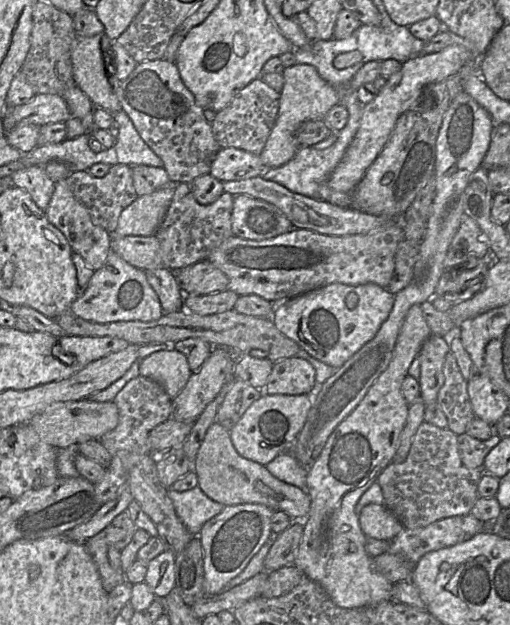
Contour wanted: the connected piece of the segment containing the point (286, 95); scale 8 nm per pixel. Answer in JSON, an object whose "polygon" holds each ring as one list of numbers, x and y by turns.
{"polygon":[[295,64,285,68,282,75,284,86,280,95,278,115,259,154,266,169,278,168,290,161,300,148,295,137,298,127,307,120,322,119,341,100,340,91,323,80,312,65]]}

